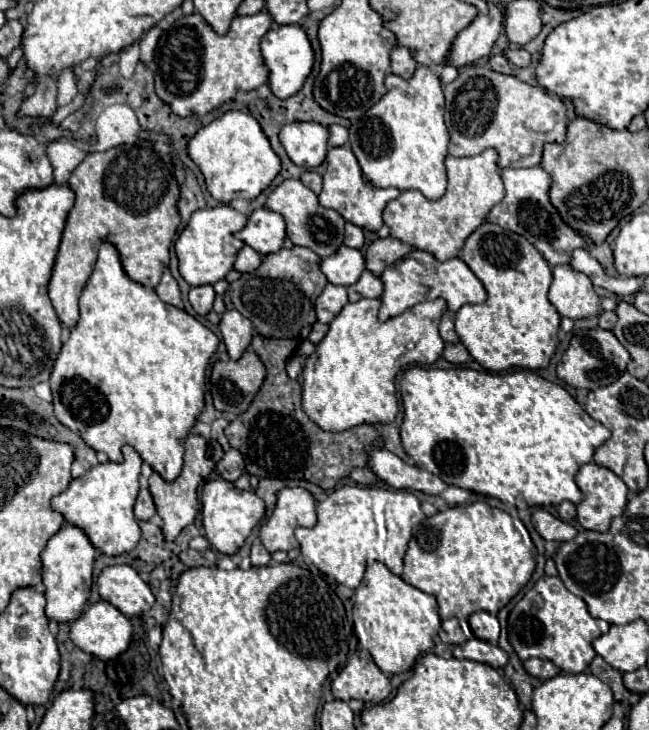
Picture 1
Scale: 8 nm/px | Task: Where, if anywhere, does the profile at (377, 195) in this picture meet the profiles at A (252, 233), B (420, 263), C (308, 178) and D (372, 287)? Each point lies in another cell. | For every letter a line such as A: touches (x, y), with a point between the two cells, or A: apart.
A: apart
B: apart
C: touches (322, 185)
D: apart

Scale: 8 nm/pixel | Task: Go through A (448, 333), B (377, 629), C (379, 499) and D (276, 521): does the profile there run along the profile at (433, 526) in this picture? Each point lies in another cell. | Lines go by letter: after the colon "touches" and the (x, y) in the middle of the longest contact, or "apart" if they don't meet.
A: apart
B: touches (425, 593)
C: touches (408, 543)
D: apart

